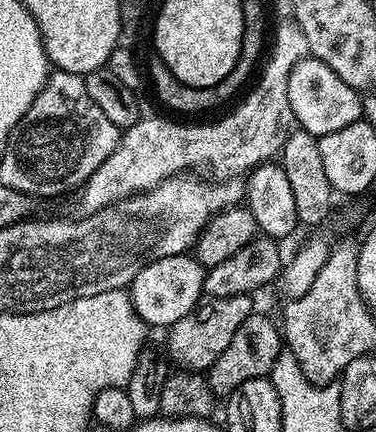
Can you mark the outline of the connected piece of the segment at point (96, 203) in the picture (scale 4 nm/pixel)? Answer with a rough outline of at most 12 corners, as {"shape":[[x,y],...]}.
{"shape":[[301,27],[228,117],[140,116],[78,194],[84,214],[208,169],[235,179],[278,158],[293,128]]}

